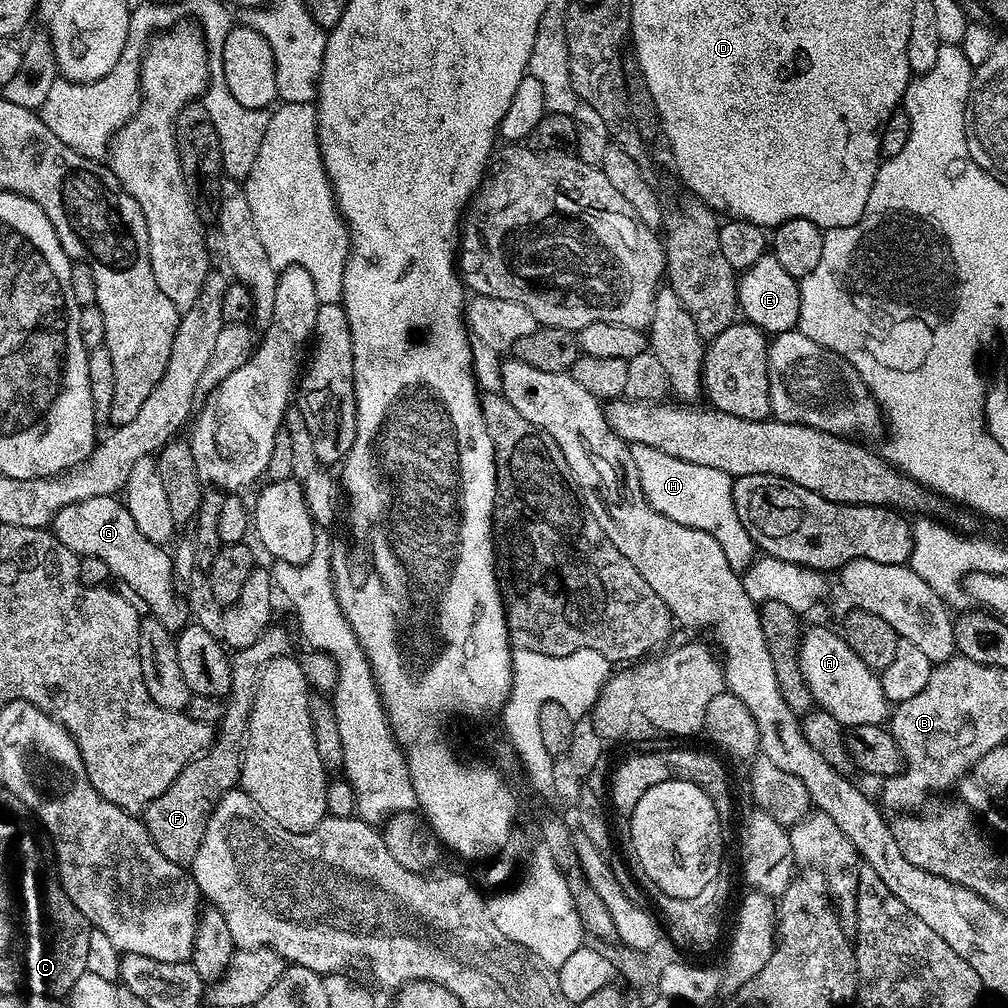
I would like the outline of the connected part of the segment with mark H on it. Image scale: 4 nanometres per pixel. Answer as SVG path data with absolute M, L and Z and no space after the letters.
M634 444L631 449L632 461L638 470L644 496L654 511L661 512L663 516L682 526L709 532L722 546L732 568L747 570L753 565L758 549L736 513L736 503L732 500L734 478L730 474L714 470L710 466L682 462L650 446Z

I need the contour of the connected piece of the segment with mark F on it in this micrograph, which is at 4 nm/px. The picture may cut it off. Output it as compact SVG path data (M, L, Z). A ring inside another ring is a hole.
M269 626L250 646L231 653L232 685L224 705L224 717L214 732L214 743L193 763L188 764L174 778L174 782L158 798L149 802L142 813L142 819L152 845L170 862L190 866L198 854L198 846L202 846L202 838L206 834L206 822L220 797L233 791L239 785L240 771L244 755L250 742L250 718L252 704L256 700L256 687L261 670L274 658L289 655L292 649L292 636L284 628Z

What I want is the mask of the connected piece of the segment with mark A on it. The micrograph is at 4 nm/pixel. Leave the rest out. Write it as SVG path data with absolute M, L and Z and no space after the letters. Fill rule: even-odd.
M812 628L809 632L807 629L803 633L799 649L799 673L815 703L823 711L834 714L834 718L838 718L840 724L853 728L867 724L884 724L889 719L890 705L880 685L879 675L873 669L868 668L866 662L858 658L858 654L854 654L854 650L844 641L839 631L831 632L828 628Z

